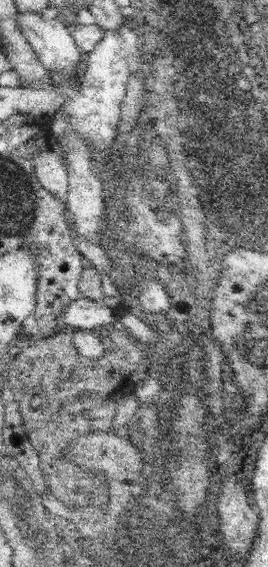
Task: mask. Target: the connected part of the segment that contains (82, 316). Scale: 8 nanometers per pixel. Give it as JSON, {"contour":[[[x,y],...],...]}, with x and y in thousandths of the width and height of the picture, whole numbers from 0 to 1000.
{"contour":[[[332,520],[250,534],[250,541],[228,552],[220,573],[358,584],[407,578],[444,563],[448,559],[429,554],[425,536],[403,534],[377,540]]]}

